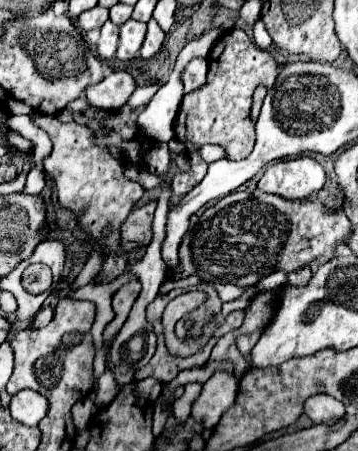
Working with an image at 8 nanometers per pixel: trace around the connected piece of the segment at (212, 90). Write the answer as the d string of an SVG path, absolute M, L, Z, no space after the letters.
M243 29L227 31L211 49L211 53L207 55L207 61L209 61L207 83L199 87L197 91L191 91L183 97L181 111L175 123L175 137L187 143L189 159L191 159L191 171L177 173L173 177L171 187L173 187L173 193L177 195L189 193L205 177L203 159L195 155L197 147L205 143L221 145L227 149L229 159L245 159L253 151L255 125L249 119L251 97L259 85L265 85L267 89L271 89L277 79L277 61L273 59L273 55L265 49L259 49Z

